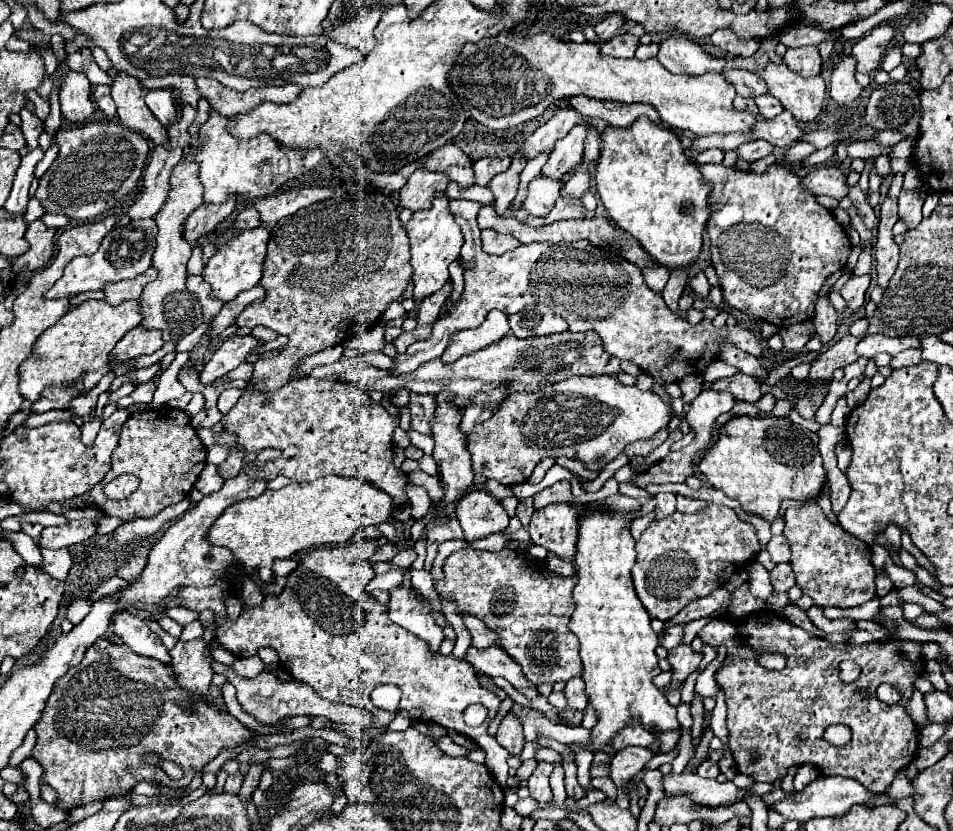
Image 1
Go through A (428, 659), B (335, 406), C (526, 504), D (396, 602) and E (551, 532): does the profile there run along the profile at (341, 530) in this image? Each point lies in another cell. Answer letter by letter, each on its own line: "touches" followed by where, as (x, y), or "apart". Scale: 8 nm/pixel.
A: touches (330, 544)
B: touches (351, 478)
C: apart
D: apart
E: apart

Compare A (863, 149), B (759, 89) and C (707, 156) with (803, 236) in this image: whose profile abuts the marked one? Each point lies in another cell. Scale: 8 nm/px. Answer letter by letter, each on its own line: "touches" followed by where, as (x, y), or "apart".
A: apart
B: apart
C: touches (709, 163)

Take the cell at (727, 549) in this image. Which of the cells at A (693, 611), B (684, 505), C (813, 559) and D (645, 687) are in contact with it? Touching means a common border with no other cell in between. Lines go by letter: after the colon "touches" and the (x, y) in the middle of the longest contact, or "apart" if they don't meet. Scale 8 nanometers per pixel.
A: touches (692, 600)
B: touches (694, 512)
C: apart
D: touches (633, 583)

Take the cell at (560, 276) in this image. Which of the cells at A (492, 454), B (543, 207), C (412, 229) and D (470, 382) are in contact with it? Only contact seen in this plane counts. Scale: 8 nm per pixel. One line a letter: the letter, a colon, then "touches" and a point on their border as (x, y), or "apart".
A: touches (660, 398)
B: apart
C: touches (459, 227)
D: touches (601, 341)

